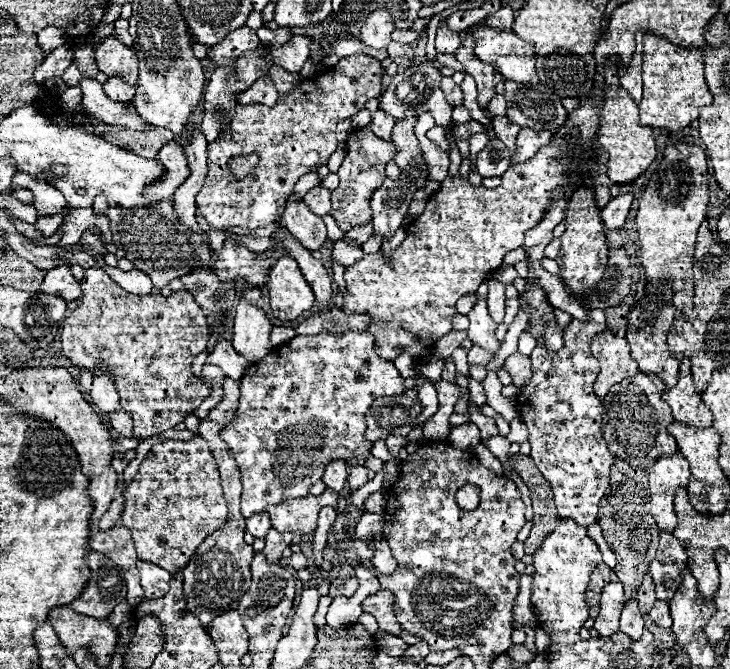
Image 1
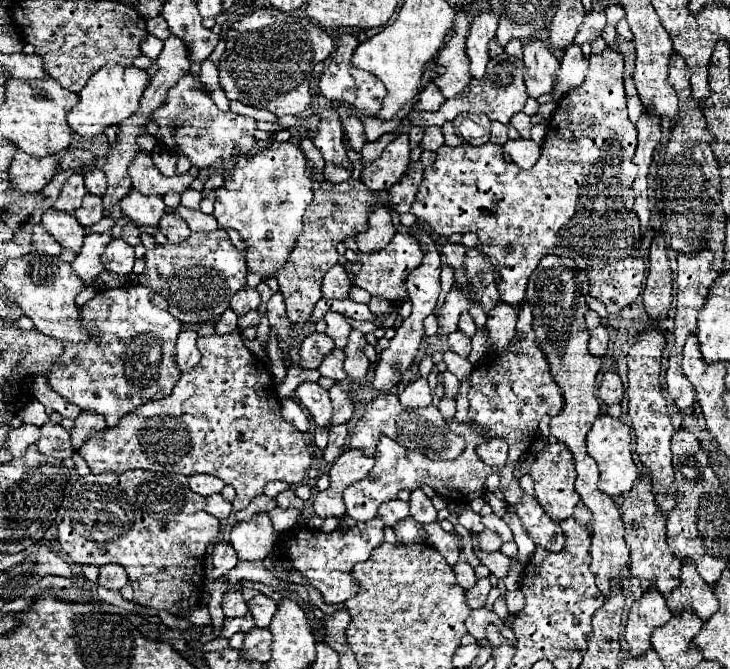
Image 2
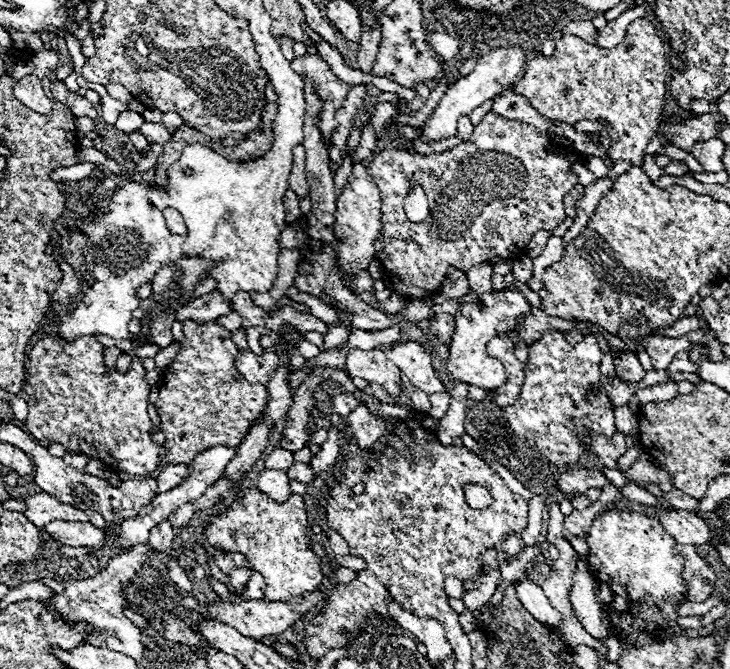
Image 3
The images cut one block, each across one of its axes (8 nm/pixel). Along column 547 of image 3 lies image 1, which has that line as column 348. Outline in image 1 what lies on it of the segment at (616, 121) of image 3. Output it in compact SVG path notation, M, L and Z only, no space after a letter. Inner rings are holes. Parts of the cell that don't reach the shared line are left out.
M354 54L340 58L338 64L326 72L302 80L286 98L278 98L274 108L264 104L238 104L228 134L208 144L208 174L196 196L196 210L206 224L216 230L232 226L256 230L276 222L298 178L328 164L338 144L334 136L336 122L352 118L370 98L380 96L382 74L384 66L380 60ZM250 152L258 152L258 166L252 176L234 180L228 172L230 158Z

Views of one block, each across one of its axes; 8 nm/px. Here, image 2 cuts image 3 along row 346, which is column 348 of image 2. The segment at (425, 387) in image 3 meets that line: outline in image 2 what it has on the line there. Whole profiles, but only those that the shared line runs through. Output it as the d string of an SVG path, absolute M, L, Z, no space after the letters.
M334 384L330 388L330 398L334 404L334 426L336 424L346 424L350 422L354 414L354 396L344 384Z

